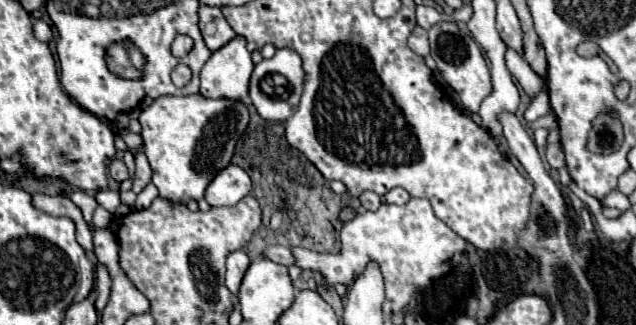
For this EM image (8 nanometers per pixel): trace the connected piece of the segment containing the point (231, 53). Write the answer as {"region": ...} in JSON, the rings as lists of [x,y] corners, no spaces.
{"region":[[[235,36],[229,44],[215,50],[207,64],[201,70],[201,94],[205,98],[227,98],[227,100],[245,100],[249,96],[249,78],[253,72],[251,54],[245,48],[245,40],[241,36]]]}

